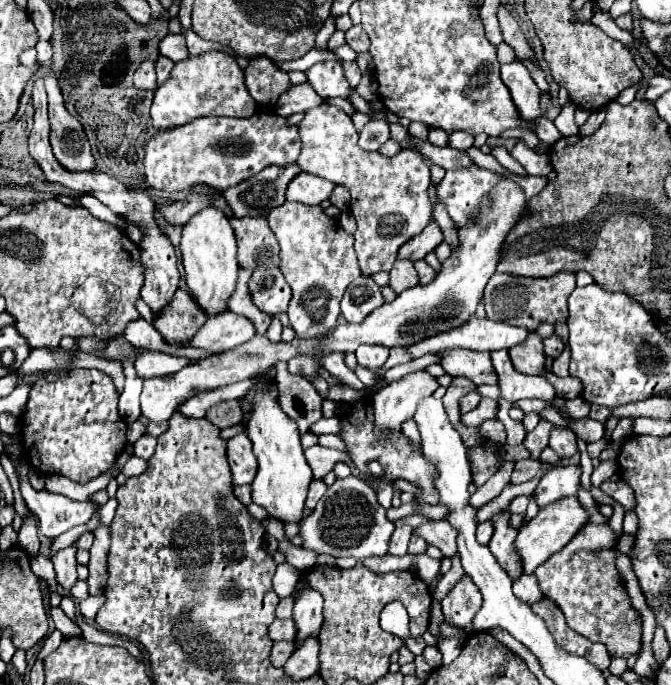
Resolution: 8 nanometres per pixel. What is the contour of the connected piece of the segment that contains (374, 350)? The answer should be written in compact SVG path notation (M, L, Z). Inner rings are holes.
M361 346L361 348L357 348L355 354L357 354L359 366L368 368L369 370L377 370L389 358L389 348L381 348L381 346Z

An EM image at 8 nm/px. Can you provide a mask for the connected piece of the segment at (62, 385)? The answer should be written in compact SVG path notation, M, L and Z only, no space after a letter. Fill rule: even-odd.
M95 368L71 370L55 382L39 380L21 418L23 456L41 474L61 474L73 482L89 482L109 470L125 450L127 424L117 412L117 390L111 376Z

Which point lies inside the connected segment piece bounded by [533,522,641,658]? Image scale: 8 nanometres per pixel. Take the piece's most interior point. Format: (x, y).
(583, 580)

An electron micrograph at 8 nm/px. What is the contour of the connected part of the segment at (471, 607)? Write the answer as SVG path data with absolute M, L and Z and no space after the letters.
M465 576L443 600L443 614L445 622L453 628L459 628L465 634L473 634L473 616L481 608L481 592L473 582L469 582L469 576Z

